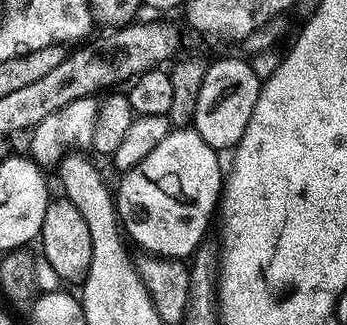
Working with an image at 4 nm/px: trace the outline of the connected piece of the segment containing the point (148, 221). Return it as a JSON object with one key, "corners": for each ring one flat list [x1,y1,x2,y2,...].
{"corners":[[193,128,172,129,141,164,120,177,123,179,113,197,126,235,162,259,190,259,200,249,199,241,207,225,212,225,219,204,225,181,224,171,219,171,219,158]]}

